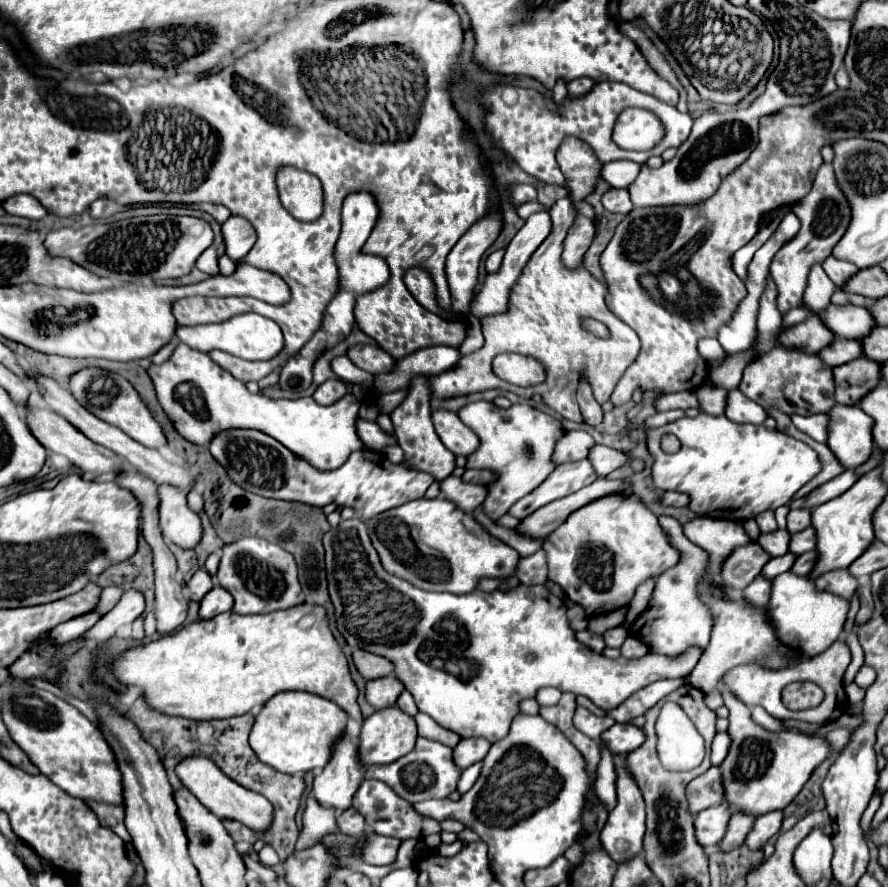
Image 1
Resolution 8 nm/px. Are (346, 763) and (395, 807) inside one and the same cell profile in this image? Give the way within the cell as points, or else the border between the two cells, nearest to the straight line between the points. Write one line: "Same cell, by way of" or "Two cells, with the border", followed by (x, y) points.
Two cells, with the border (352, 805), (353, 796), (355, 795), (355, 792), (357, 792), (357, 790), (359, 789), (359, 786), (361, 785), (361, 782), (364, 779)

